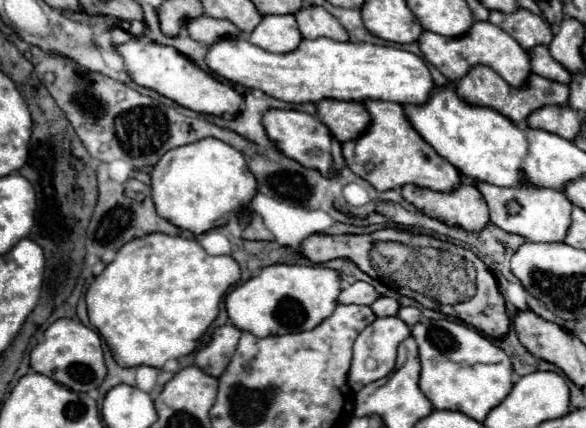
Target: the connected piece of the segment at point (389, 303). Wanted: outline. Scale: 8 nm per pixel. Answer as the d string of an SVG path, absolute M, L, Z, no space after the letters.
M377 298L373 304L371 304L371 310L375 316L395 316L397 310L399 310L399 304L397 300L393 298Z

